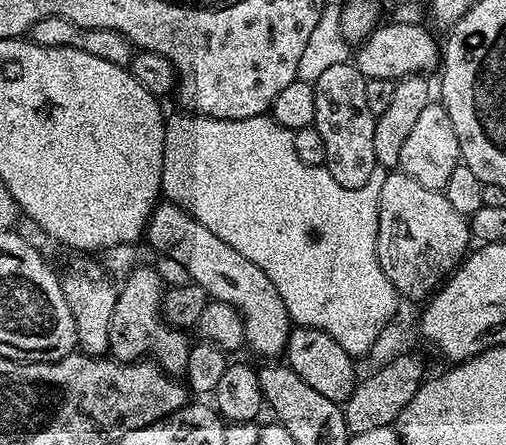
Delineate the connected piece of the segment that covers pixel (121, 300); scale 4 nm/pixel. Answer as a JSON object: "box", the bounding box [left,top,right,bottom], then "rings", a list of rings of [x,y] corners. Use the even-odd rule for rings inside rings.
{"box":[108,267,192,375],"rings":[[[152,267],[136,269],[125,279],[124,285],[122,281],[114,303],[114,316],[110,319],[108,353],[115,360],[129,363],[151,359],[165,373],[182,375],[186,371],[186,359],[190,359],[192,345],[185,330],[175,329],[164,320],[162,302],[165,292],[164,281]]]}

